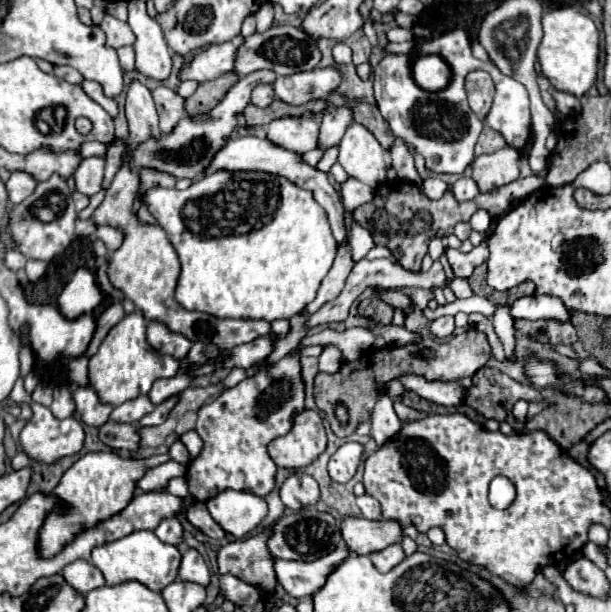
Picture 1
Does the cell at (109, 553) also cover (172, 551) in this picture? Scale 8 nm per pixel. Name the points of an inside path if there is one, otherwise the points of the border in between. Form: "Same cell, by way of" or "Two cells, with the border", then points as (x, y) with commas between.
Same cell, by way of (116, 548)

